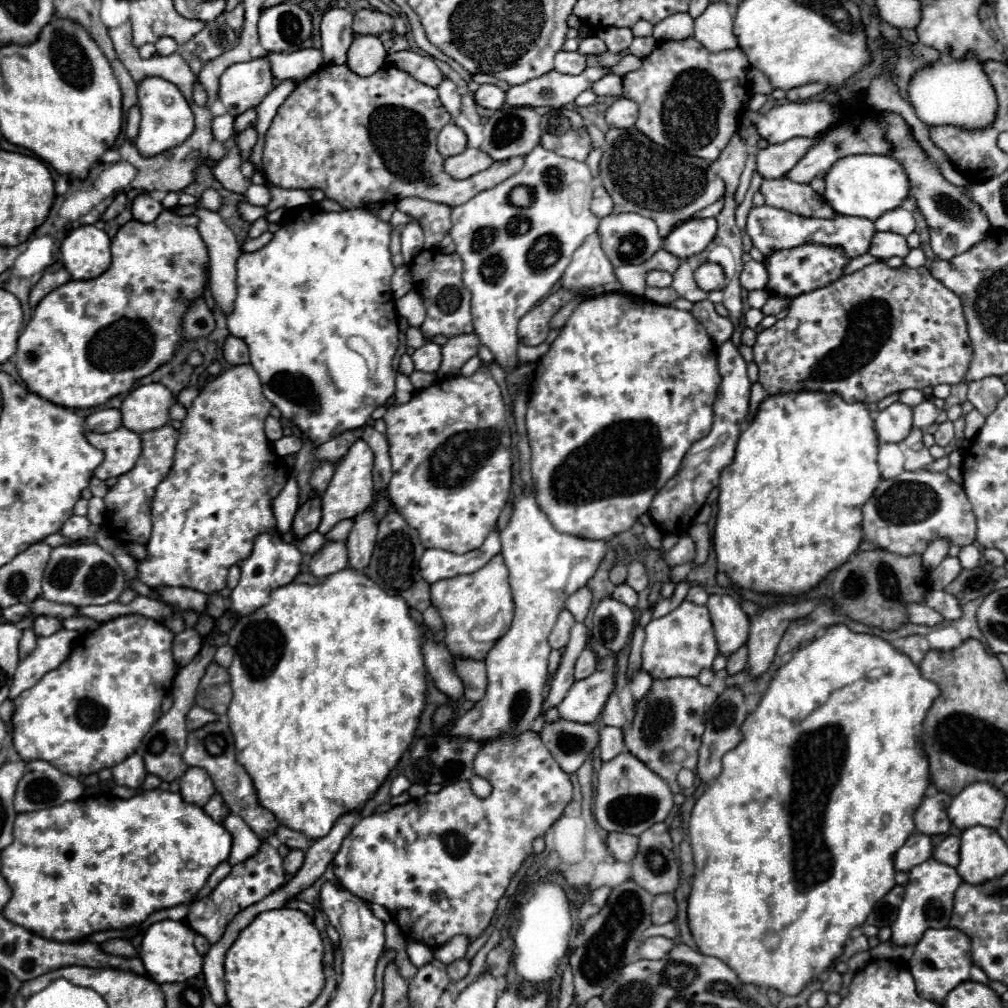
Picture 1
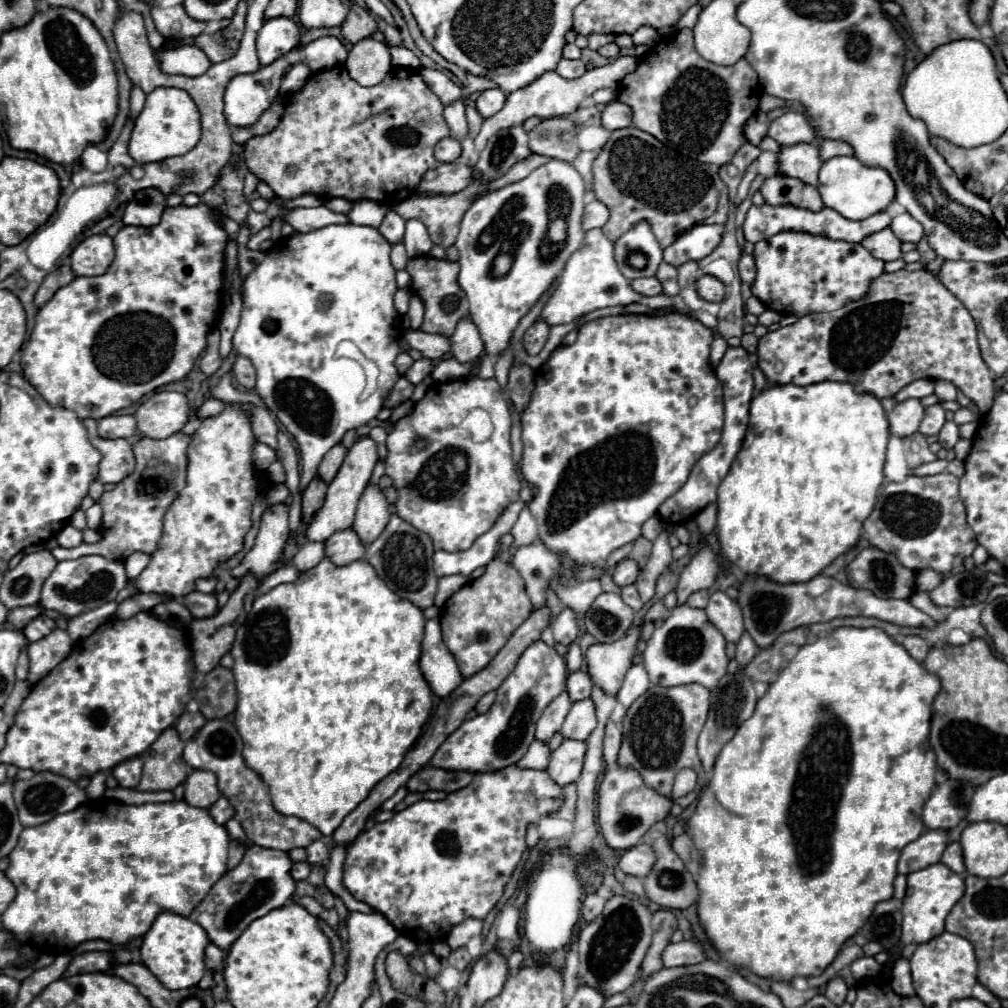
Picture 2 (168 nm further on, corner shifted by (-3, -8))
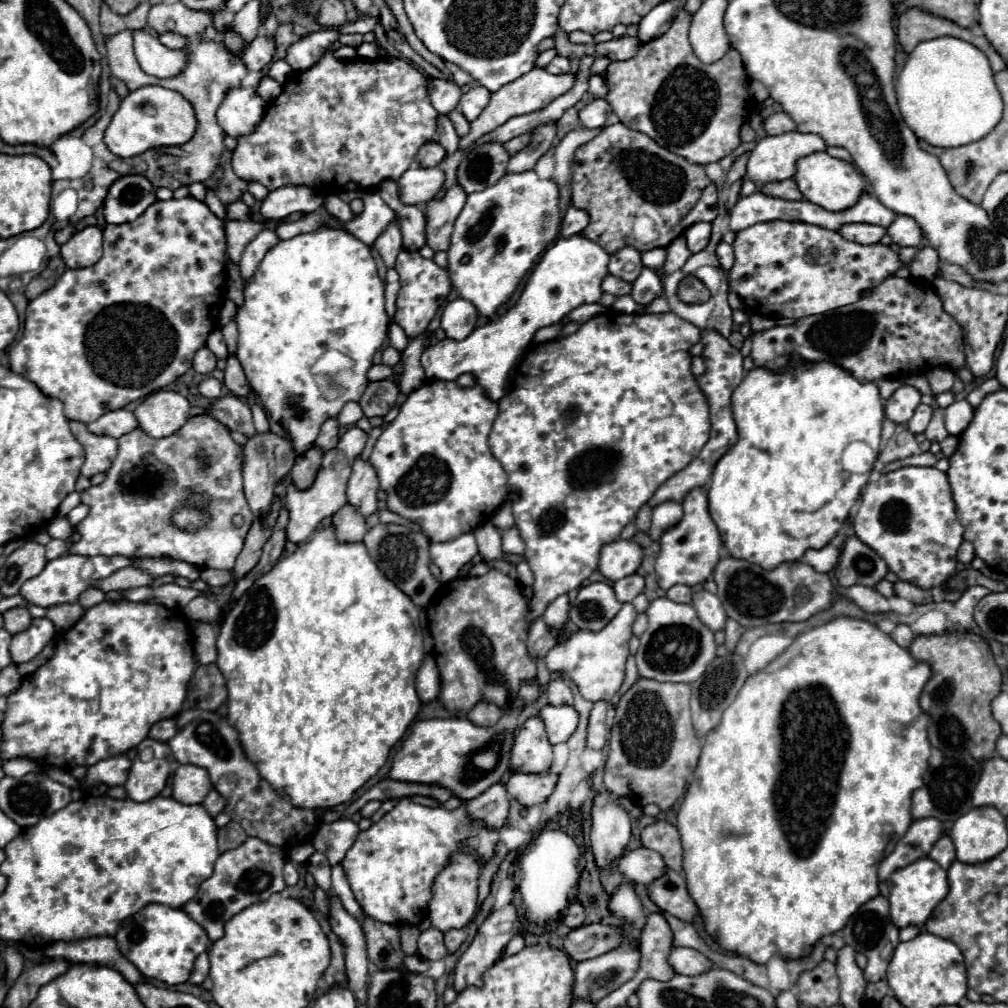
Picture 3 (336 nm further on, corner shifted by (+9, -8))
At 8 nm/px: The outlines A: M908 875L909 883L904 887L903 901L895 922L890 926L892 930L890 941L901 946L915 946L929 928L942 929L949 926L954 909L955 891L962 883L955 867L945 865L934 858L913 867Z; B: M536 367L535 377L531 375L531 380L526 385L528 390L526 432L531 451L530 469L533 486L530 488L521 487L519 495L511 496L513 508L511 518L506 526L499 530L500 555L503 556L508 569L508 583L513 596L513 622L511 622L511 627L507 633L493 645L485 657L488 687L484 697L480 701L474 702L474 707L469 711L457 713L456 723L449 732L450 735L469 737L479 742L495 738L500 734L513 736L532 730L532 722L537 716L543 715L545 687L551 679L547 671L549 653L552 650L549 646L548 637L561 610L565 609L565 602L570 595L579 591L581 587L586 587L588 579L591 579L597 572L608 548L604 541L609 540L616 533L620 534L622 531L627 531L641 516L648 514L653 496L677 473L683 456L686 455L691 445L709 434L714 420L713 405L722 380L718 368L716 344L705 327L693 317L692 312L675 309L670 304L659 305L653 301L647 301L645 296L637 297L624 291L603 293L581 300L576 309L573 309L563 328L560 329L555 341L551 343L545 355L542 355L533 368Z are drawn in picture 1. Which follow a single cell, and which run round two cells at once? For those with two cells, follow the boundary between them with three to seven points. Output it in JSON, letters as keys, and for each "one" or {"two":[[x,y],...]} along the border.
{"A":"one","B":{"two":[[533,484],[538,506],[558,530],[584,538],[604,540]]}}

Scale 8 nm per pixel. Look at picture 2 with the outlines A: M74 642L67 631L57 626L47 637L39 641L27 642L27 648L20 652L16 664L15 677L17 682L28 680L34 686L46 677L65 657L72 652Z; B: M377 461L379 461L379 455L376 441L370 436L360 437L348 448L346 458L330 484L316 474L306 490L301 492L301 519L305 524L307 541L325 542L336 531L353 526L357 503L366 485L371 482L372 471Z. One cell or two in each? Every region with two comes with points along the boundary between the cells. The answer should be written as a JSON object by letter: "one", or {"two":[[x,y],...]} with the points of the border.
{"A":{"two":[[27,648],[28,664],[27,679]]},"B":{"two":[[328,483],[323,503],[313,513],[311,518],[304,523]]}}

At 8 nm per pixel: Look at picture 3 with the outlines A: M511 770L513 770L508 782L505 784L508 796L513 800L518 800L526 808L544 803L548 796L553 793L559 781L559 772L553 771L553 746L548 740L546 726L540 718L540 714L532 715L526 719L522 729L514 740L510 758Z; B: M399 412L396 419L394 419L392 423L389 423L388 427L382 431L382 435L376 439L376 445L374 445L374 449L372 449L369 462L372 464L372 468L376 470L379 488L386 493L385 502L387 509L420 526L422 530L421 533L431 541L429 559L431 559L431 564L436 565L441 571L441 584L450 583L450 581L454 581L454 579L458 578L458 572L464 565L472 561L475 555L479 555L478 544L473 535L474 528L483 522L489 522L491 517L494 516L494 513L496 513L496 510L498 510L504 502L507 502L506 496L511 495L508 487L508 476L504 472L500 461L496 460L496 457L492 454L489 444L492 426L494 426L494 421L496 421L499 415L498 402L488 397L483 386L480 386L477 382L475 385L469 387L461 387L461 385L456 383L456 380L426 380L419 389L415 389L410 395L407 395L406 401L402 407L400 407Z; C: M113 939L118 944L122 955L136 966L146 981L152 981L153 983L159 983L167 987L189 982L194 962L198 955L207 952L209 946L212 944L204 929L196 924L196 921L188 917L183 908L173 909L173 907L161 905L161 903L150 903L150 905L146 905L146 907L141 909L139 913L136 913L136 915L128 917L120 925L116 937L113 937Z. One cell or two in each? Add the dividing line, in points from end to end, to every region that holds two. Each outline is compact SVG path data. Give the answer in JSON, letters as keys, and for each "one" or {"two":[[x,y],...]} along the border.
{"A":{"two":[[551,769],[532,773],[522,773],[516,769],[513,770]]},"B":{"two":[[472,532],[464,532],[445,542],[431,543]]},"C":"one"}

